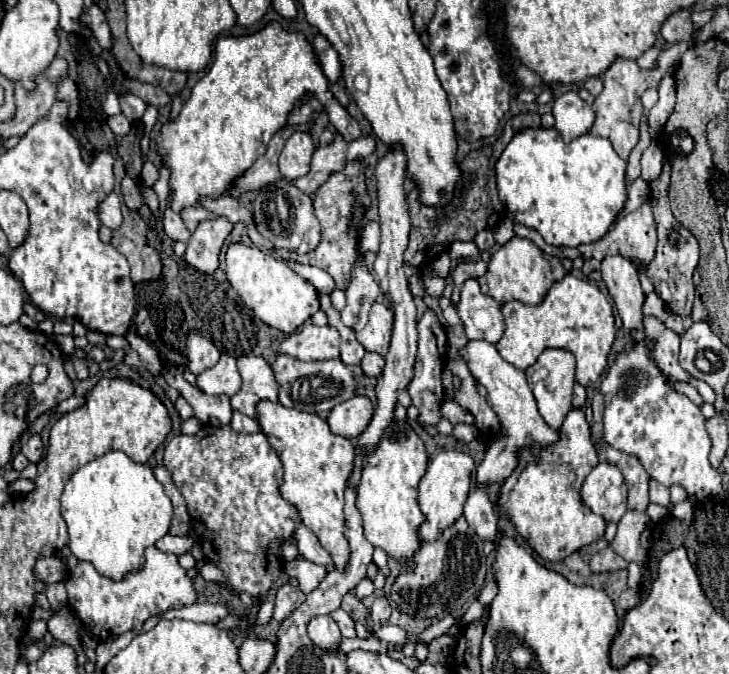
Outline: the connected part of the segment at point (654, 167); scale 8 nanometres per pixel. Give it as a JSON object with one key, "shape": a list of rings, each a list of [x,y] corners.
{"shape":[[[648,147],[644,153],[642,153],[642,159],[640,159],[640,167],[642,167],[642,173],[640,177],[650,183],[654,179],[660,177],[662,173],[662,149],[660,147]]]}

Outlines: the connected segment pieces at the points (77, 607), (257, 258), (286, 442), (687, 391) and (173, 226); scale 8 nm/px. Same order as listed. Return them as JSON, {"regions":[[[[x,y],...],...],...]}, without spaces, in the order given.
{"regions":[[[[156,547],[146,549],[142,569],[130,571],[130,575],[122,577],[120,581],[100,575],[88,561],[78,561],[78,565],[70,571],[66,579],[66,589],[68,605],[98,641],[110,641],[126,631],[142,629],[146,619],[160,615],[168,609],[188,607],[196,603],[198,597],[192,579],[186,577],[186,569],[178,565],[178,557],[162,553]]],[[[230,243],[226,249],[226,277],[234,291],[240,295],[246,307],[254,311],[266,325],[280,329],[284,333],[294,333],[302,323],[306,323],[318,309],[318,291],[298,277],[290,267],[276,259],[270,251],[262,251],[246,243]]],[[[260,401],[256,405],[256,411],[258,411],[260,429],[268,437],[268,443],[274,447],[274,451],[278,453],[282,467],[284,467],[284,481],[280,485],[282,497],[298,509],[302,523],[318,537],[320,545],[332,555],[336,569],[344,569],[344,565],[348,563],[348,541],[344,537],[344,511],[342,509],[344,509],[344,489],[346,489],[348,477],[354,469],[356,449],[354,449],[352,441],[346,437],[334,435],[328,429],[328,423],[322,417],[318,417],[316,413],[288,409],[284,405],[272,403],[272,401]]],[[[672,383],[674,385],[674,389],[676,391],[680,391],[680,393],[684,393],[694,405],[698,405],[698,407],[702,407],[704,405],[704,401],[702,401],[702,397],[700,397],[700,393],[696,391],[696,387],[692,387],[692,385],[688,385],[688,383],[684,383],[684,385],[676,385],[676,383]]],[[[172,191],[168,193],[166,209],[164,209],[164,233],[166,233],[170,239],[174,239],[174,241],[184,241],[184,243],[188,243],[188,237],[190,237],[192,233],[186,229],[186,225],[184,225],[182,219],[180,219],[180,215],[170,209],[170,201],[172,201]]]]}

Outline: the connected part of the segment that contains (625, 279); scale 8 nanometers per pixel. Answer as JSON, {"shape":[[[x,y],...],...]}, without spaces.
{"shape":[[[606,255],[600,261],[600,273],[624,321],[624,327],[630,331],[634,341],[640,341],[640,337],[644,337],[642,327],[644,291],[640,287],[640,279],[634,265],[622,255]]]}

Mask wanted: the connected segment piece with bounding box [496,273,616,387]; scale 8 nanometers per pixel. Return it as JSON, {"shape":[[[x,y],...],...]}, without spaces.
{"shape":[[[568,273],[550,287],[542,303],[524,305],[520,301],[508,301],[502,305],[502,315],[504,335],[496,343],[496,349],[514,367],[526,369],[544,349],[560,347],[576,355],[576,381],[580,385],[592,385],[606,371],[606,357],[614,343],[616,327],[612,305],[596,285]]]}

